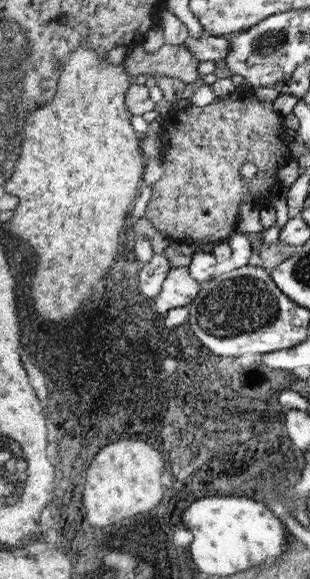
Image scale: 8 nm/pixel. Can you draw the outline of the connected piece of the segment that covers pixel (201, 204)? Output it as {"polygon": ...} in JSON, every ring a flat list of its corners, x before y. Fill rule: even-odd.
{"polygon":[[248,83,244,90,236,87,233,94,216,98,213,103,205,107,171,108,159,121,164,146,162,155,164,174,159,181,151,185,152,196,146,207,145,219,171,241,196,246,206,245,209,241,216,244,226,241,235,229,235,221,243,201,251,197,260,210,261,207,265,207,263,203,279,195,275,167,285,167,289,161,293,161,287,147,287,133,281,125,281,119,283,116,274,109,274,101,257,99,255,89],[249,162,253,162,258,167,258,172,247,182,241,178,241,167]]}

